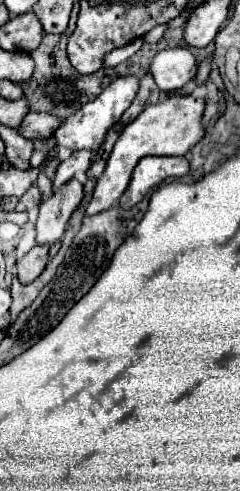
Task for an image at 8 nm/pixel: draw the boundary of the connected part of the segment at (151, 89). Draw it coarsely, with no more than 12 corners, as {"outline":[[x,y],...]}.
{"outline":[[152,75],[140,81],[140,91],[122,119],[112,127],[120,135],[144,107],[158,103],[160,89]]}

